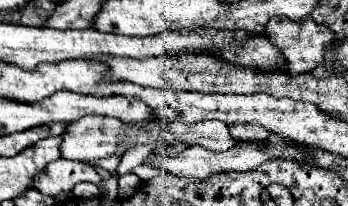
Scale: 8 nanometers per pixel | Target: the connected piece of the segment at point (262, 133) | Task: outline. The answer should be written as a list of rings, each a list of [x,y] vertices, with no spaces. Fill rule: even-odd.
[[[255,123],[230,125],[229,131],[234,138],[240,141],[262,141],[268,136],[268,132]]]

